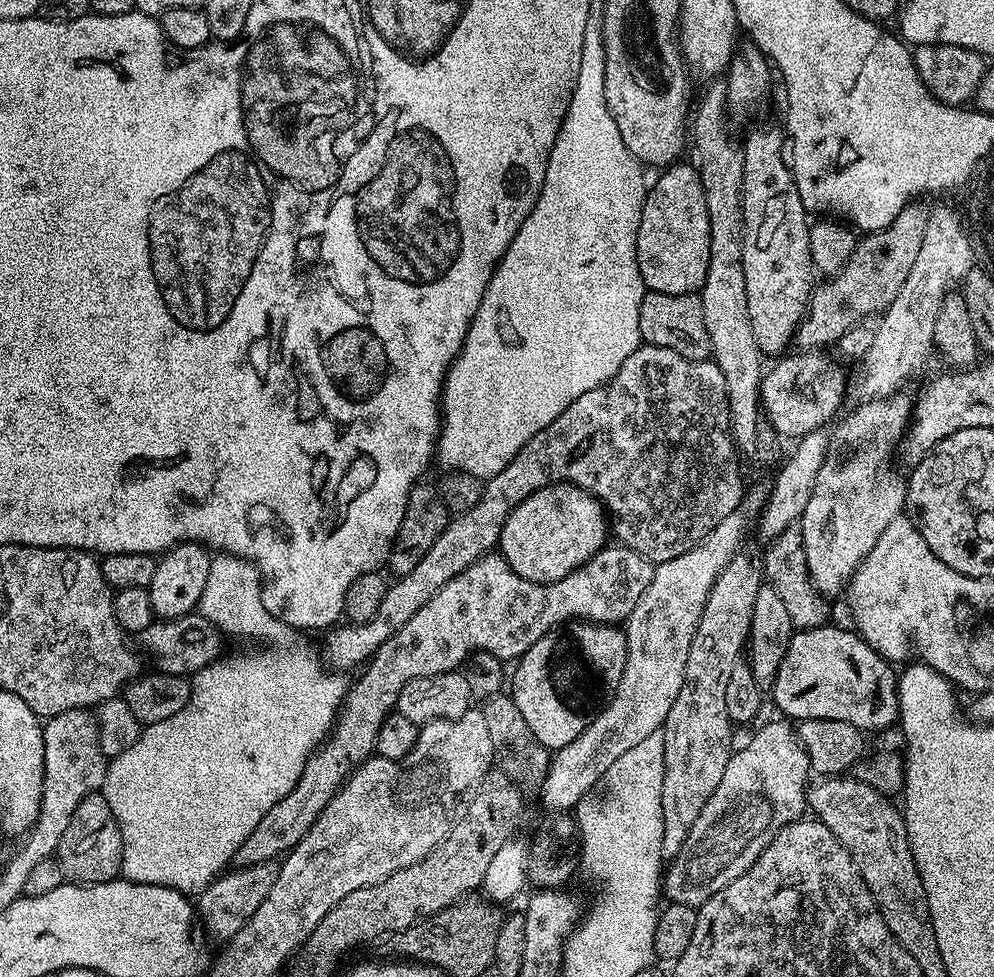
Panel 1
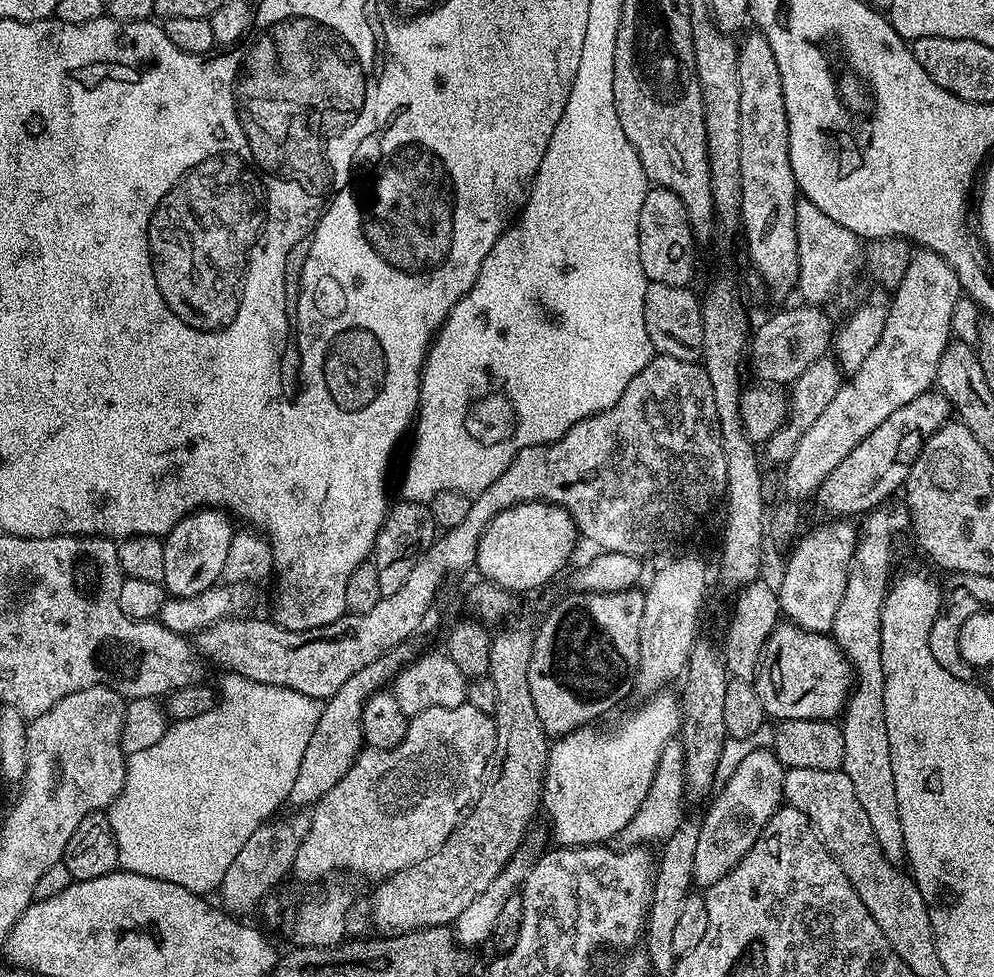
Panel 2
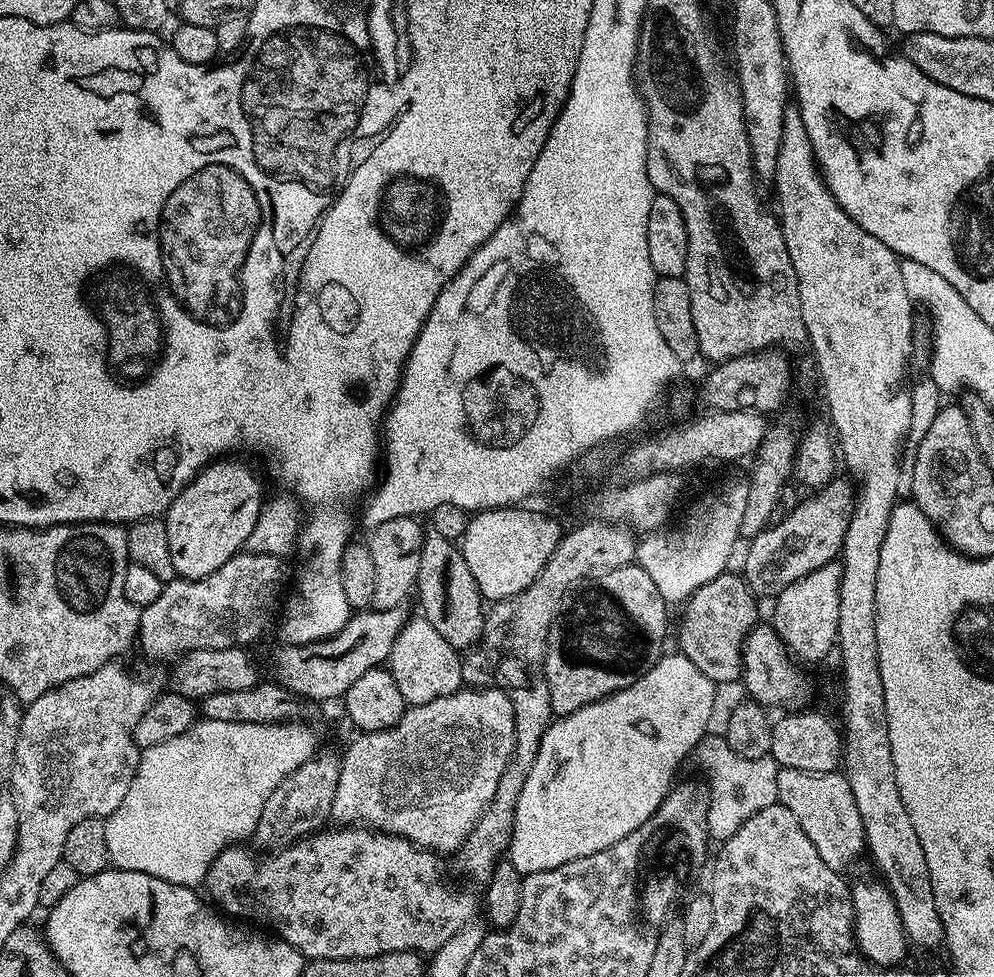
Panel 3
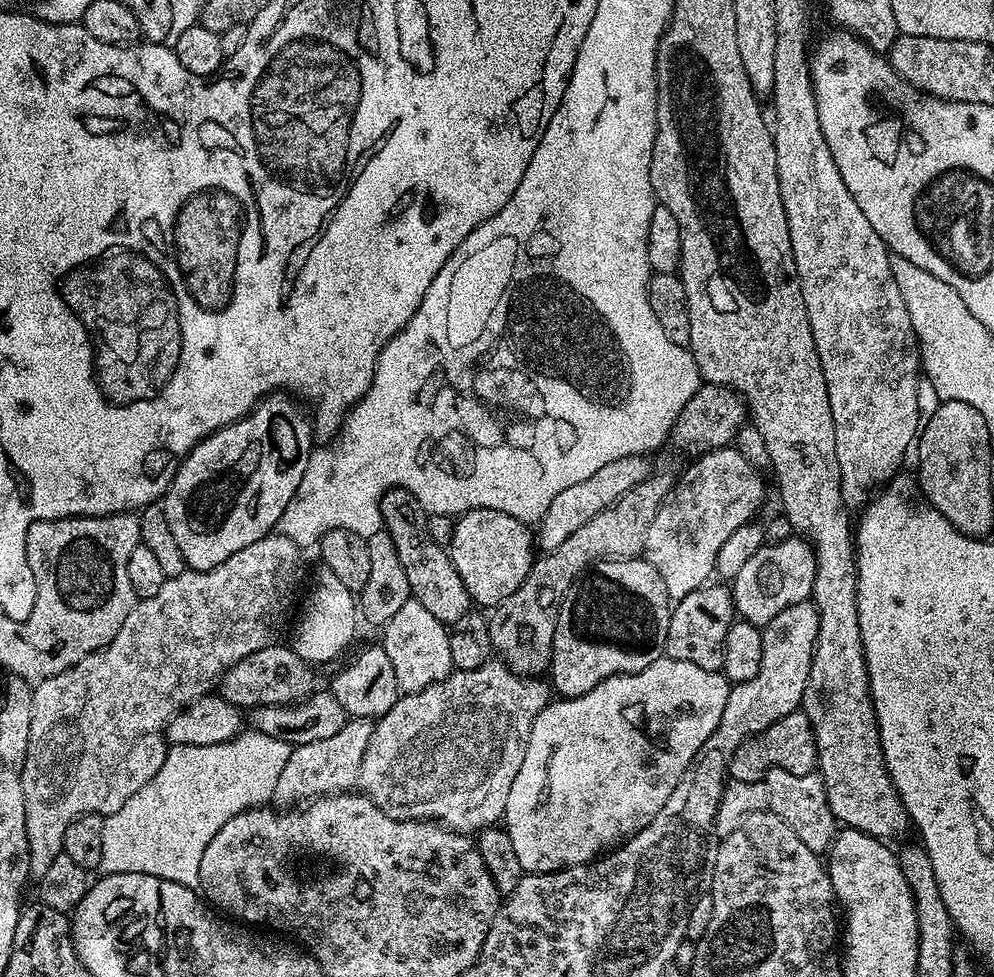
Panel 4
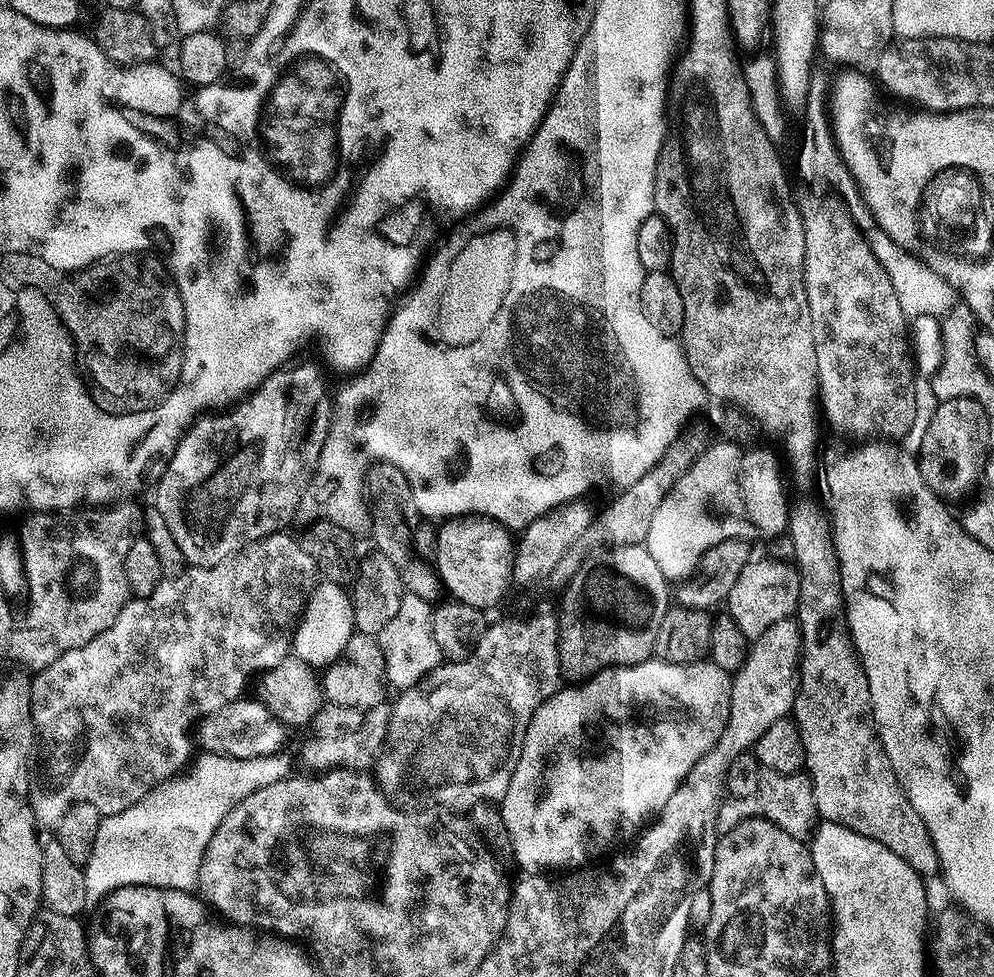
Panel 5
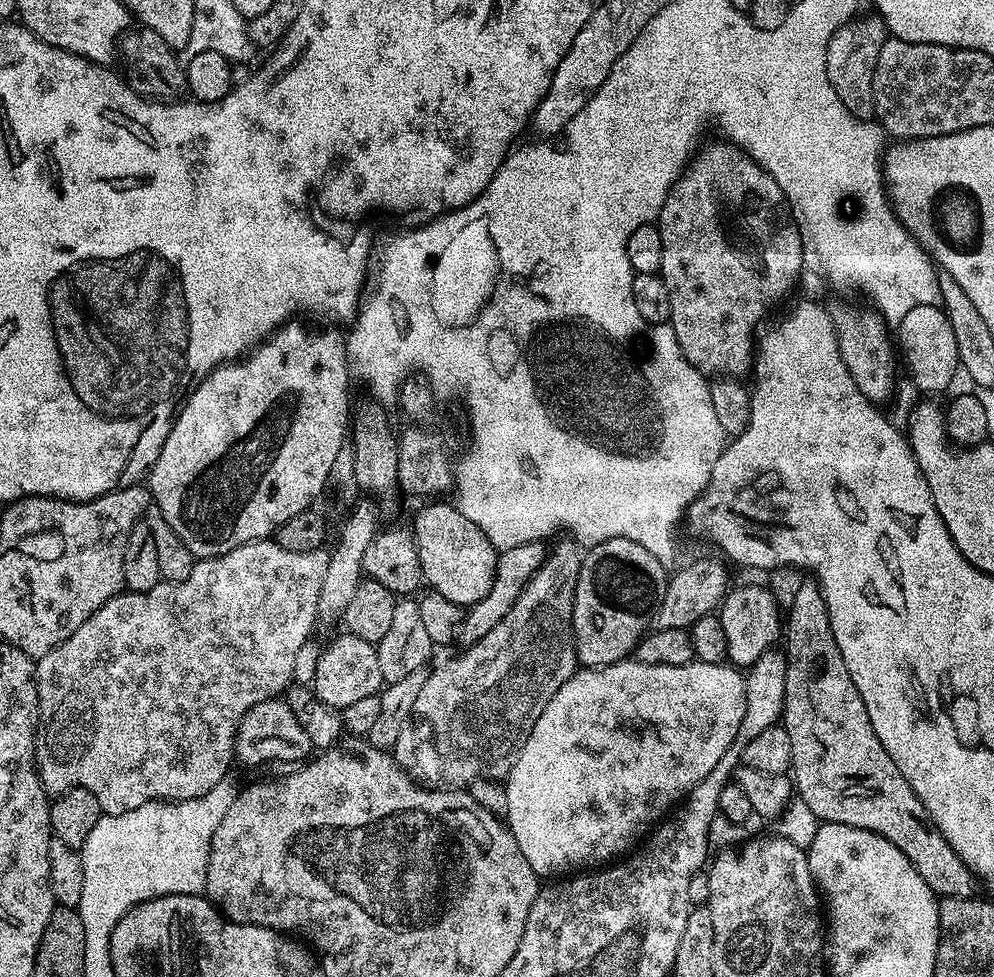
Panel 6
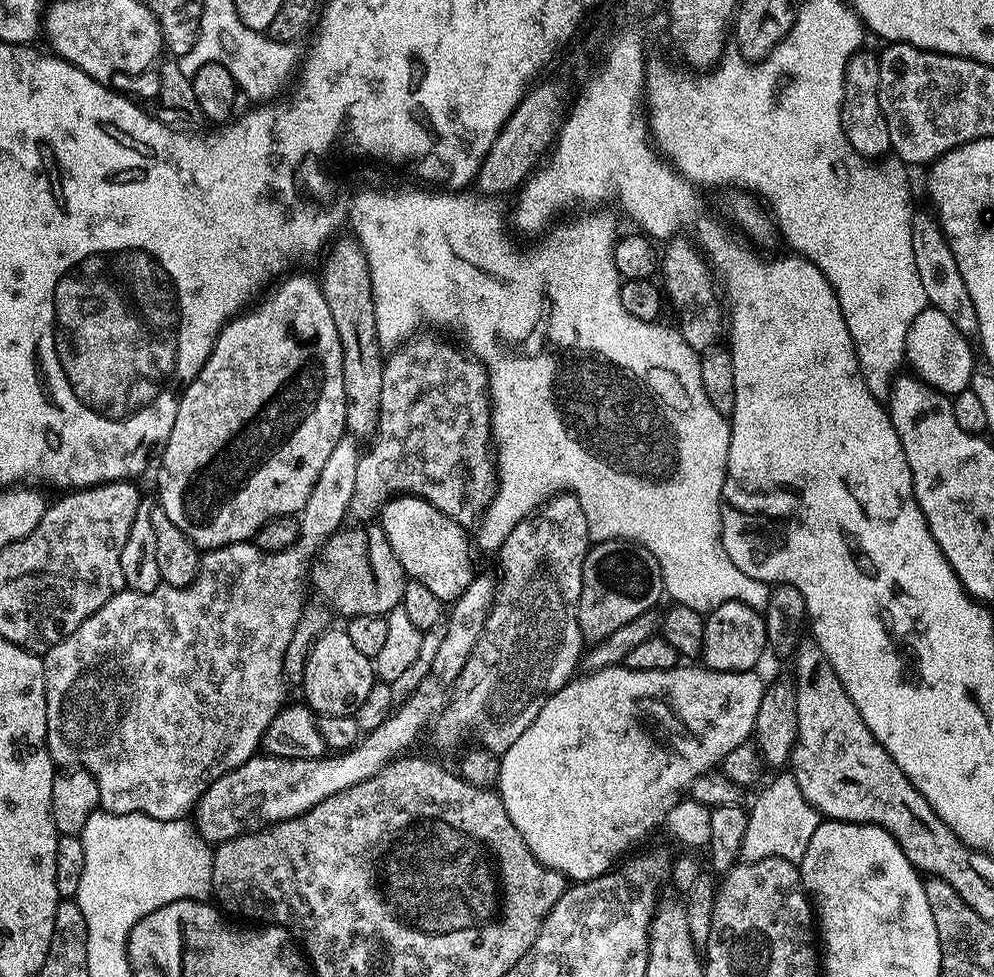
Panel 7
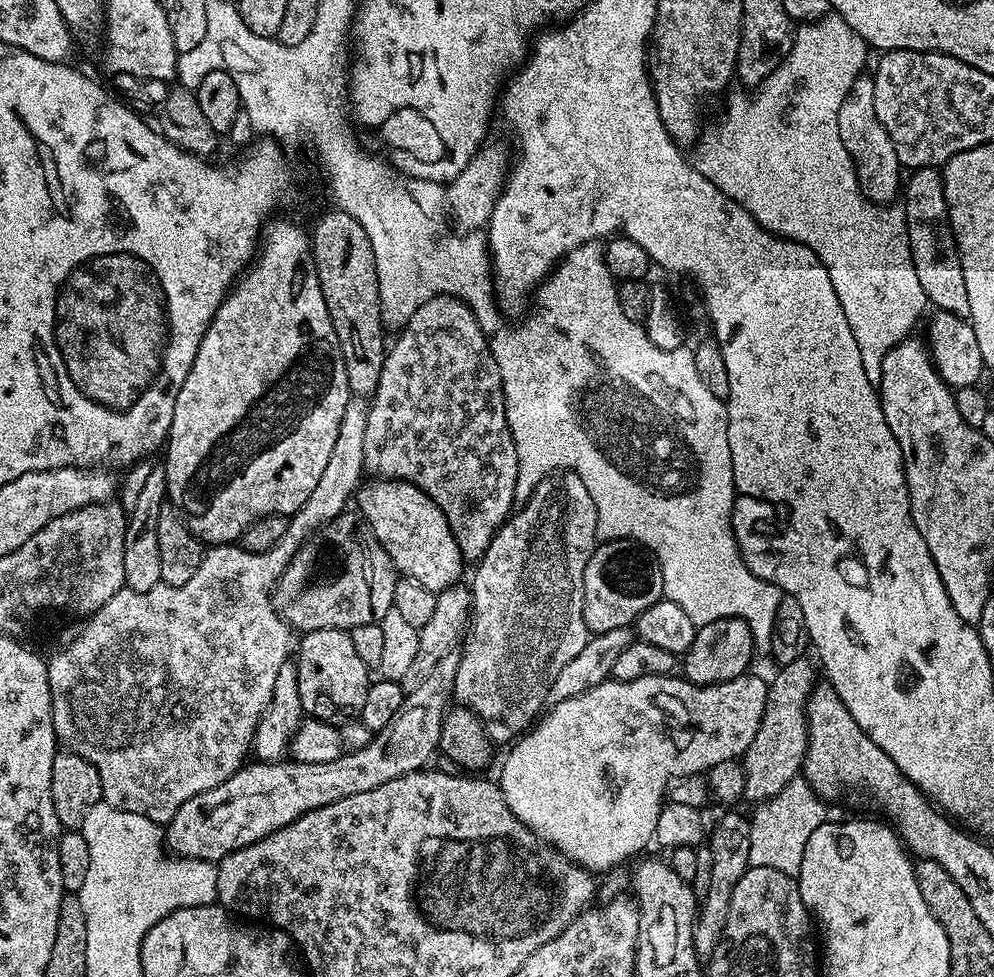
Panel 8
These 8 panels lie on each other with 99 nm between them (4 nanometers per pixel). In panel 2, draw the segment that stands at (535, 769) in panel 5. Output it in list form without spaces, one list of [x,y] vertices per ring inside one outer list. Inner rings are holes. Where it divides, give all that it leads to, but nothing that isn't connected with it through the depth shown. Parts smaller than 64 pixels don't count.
[[[661,690],[655,693],[655,696],[649,697],[649,700],[642,708],[636,708],[629,714],[625,720],[620,720],[613,726],[612,732],[608,728],[596,728],[600,726],[589,726],[586,728],[579,728],[570,734],[559,737],[549,747],[548,750],[548,765],[544,771],[544,786],[542,796],[543,811],[548,811],[548,816],[556,825],[552,828],[552,836],[560,846],[598,846],[603,842],[608,842],[611,838],[612,832],[616,834],[623,833],[624,827],[630,822],[630,818],[634,818],[634,814],[638,814],[638,806],[642,806],[642,802],[646,798],[646,794],[650,790],[650,786],[654,782],[654,774],[656,773],[657,762],[661,758],[661,752],[667,744],[673,743],[680,734],[680,721],[682,719],[682,704],[679,699],[676,700],[671,696],[671,691]]]

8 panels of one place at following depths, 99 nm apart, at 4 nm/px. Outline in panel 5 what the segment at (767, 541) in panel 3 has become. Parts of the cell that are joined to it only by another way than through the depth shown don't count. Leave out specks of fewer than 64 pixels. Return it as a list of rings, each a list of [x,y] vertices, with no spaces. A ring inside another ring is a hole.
[[[776,560],[749,562],[738,574],[734,590],[730,590],[726,601],[727,615],[732,616],[745,641],[757,640],[776,622],[789,619],[795,613],[800,589],[800,576],[791,563],[779,564]]]

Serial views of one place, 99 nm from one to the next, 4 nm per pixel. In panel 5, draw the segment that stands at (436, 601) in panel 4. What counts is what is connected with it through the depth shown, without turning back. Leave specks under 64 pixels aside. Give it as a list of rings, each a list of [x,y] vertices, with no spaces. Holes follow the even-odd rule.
[[[377,462],[368,469],[364,478],[364,491],[368,513],[372,519],[372,531],[370,540],[376,543],[375,551],[379,555],[390,558],[398,570],[398,574],[404,583],[405,592],[413,592],[423,600],[432,602],[439,592],[442,592],[440,577],[437,576],[435,567],[431,563],[422,564],[418,560],[412,560],[414,546],[414,528],[408,525],[408,516],[404,513],[404,504],[413,503],[412,491],[408,475],[397,464],[391,462]]]

